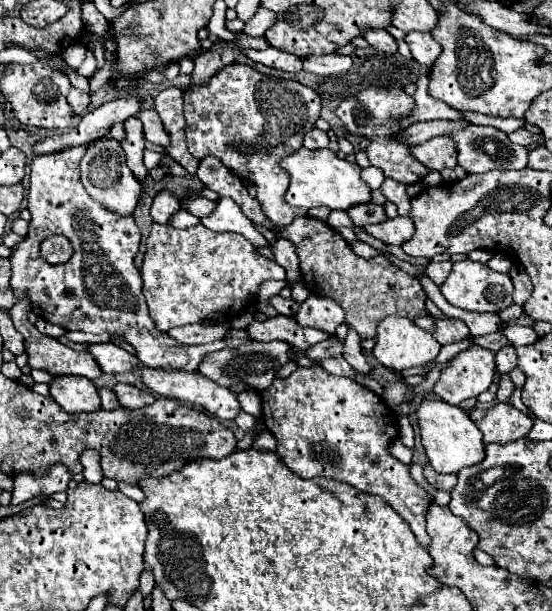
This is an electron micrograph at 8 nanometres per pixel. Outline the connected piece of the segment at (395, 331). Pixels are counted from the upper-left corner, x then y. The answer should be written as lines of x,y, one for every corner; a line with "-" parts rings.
386,317
378,325
376,345
372,355
392,371
426,365
440,351
440,343
414,321
402,317

